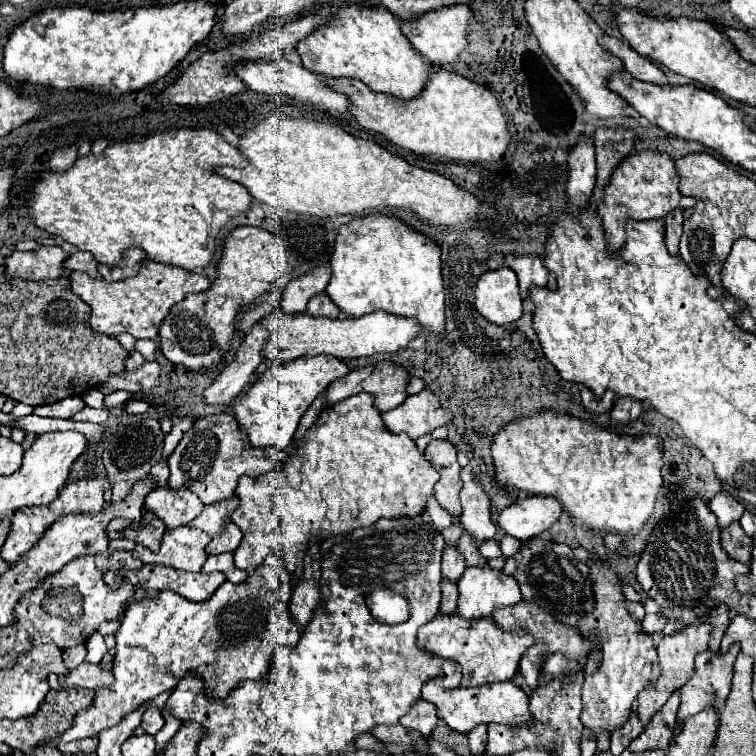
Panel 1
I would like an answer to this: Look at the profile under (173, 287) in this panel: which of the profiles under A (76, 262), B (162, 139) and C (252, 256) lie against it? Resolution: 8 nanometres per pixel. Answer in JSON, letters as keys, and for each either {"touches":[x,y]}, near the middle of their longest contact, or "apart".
{"A":{"touches":[87,274]},"B":{"touches":[173,265]},"C":{"touches":[177,303]}}

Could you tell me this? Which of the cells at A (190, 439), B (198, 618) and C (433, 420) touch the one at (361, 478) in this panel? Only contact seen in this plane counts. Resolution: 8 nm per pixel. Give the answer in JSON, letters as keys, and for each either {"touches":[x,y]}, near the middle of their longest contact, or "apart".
{"A":{"touches":[249,476]},"B":{"touches":[281,558]},"C":{"touches":[393,431]}}

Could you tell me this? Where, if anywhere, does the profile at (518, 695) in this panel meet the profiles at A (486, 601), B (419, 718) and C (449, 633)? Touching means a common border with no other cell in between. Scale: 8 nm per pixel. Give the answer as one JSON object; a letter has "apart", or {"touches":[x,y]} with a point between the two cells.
{"A":"apart","B":{"touches":[431,703]},"C":{"touches":[486,683]}}

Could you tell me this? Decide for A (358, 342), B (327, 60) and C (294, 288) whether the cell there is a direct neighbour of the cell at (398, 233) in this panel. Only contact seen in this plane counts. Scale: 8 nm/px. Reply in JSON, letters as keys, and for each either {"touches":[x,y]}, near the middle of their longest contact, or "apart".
{"A":{"touches":[388,313]},"B":"apart","C":{"touches":[330,276]}}

